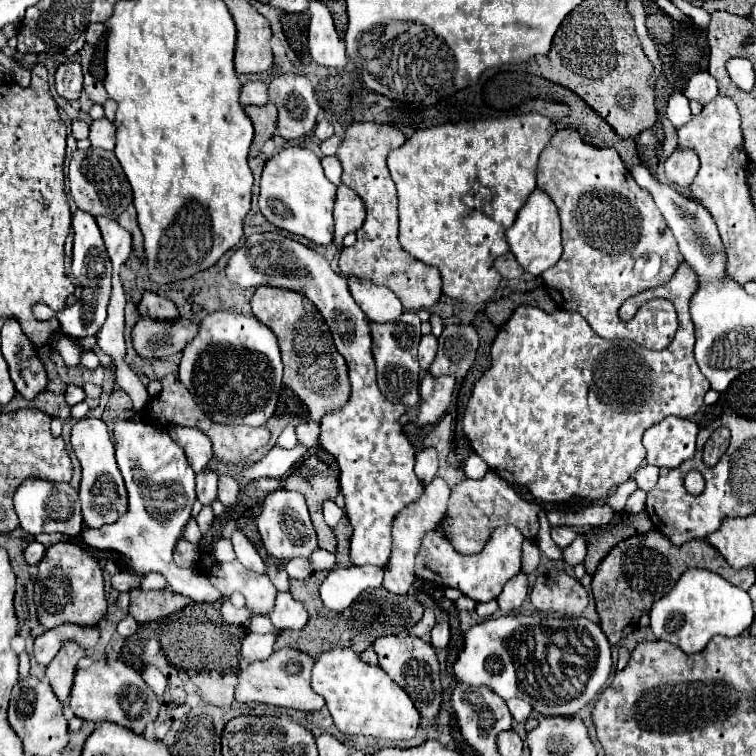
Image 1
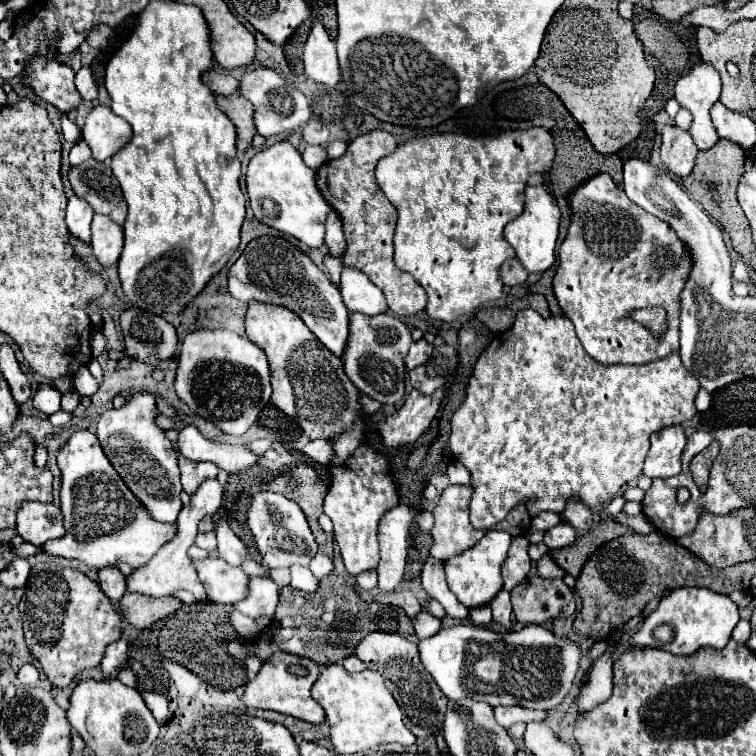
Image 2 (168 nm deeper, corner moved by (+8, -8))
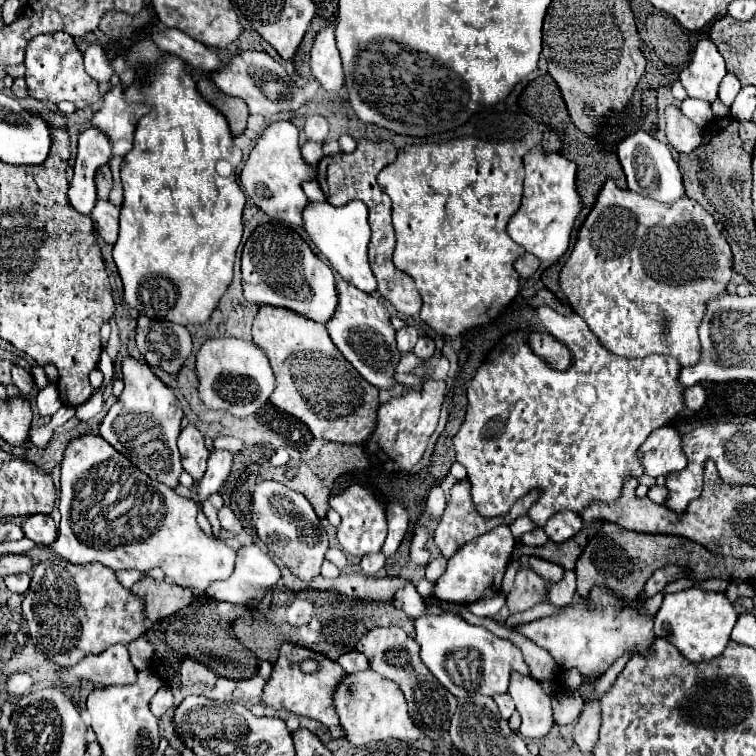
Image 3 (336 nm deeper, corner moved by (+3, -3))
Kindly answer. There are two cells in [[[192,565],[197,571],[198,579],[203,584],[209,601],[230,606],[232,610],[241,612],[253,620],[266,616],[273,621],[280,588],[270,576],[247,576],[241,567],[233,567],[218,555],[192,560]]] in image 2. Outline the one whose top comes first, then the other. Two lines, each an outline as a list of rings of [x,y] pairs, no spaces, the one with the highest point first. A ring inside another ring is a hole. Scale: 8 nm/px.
[[[218,555],[192,560],[192,565],[209,601],[230,606],[247,596],[249,576],[241,567],[233,567]]]
[[[249,576],[247,596],[240,602],[231,604],[230,607],[253,620],[266,616],[273,621],[279,593],[280,588],[270,576]]]

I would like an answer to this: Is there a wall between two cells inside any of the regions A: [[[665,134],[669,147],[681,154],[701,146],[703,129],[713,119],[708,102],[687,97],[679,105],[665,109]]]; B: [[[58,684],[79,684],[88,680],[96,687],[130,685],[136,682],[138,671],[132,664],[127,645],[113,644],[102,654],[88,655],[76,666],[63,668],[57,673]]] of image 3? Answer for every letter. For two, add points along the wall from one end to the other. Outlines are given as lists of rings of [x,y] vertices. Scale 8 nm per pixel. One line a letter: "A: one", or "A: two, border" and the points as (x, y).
A: two, border (679, 104), (680, 111), (685, 116), (694, 120), (702, 129)
B: one

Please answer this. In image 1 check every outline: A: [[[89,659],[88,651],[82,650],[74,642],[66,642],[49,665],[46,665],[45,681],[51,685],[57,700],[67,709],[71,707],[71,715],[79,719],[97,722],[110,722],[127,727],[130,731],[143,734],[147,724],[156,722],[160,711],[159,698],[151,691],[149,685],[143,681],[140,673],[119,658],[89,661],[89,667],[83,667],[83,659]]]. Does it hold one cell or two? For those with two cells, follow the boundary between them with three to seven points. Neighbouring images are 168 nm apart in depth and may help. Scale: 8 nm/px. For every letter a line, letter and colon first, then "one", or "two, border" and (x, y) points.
A: two, border (81, 664), (74, 670), (72, 687), (66, 706)

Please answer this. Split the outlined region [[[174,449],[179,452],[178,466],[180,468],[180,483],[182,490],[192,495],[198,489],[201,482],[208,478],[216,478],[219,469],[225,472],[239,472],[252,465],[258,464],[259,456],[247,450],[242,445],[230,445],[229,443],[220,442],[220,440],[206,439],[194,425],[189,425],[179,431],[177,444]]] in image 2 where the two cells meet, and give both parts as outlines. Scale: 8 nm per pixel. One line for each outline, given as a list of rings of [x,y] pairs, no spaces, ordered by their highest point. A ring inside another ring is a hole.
[[[189,424],[179,431],[174,449],[190,461],[212,462],[216,468],[228,473],[248,469],[258,464],[260,459],[242,445],[230,445],[217,439],[207,440],[194,425]]]
[[[180,453],[178,454],[178,466],[182,490],[186,491],[189,496],[198,489],[205,479],[216,478],[219,470],[212,462],[190,461]]]

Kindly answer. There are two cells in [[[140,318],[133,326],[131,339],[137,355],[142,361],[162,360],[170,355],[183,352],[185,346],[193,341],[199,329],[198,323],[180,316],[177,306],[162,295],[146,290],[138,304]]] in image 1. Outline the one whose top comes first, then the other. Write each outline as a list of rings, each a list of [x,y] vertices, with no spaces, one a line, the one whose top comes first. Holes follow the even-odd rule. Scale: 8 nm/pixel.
[[[146,290],[142,292],[142,299],[138,304],[140,316],[148,316],[153,319],[173,320],[180,317],[177,306],[162,295]]]
[[[140,316],[133,326],[131,339],[140,360],[152,362],[183,352],[197,336],[198,329],[198,323],[182,316],[173,320]]]

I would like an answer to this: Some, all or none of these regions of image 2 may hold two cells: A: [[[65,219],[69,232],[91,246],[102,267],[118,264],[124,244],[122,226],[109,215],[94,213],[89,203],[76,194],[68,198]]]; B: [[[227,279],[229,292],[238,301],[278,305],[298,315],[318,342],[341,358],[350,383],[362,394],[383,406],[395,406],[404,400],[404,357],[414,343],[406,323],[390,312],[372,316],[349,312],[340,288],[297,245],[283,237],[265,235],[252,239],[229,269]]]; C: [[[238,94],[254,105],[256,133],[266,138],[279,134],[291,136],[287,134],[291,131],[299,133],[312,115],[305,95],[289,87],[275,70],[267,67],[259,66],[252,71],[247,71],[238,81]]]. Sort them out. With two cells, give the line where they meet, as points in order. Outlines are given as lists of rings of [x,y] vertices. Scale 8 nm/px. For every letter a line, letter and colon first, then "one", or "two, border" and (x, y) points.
A: two, border (94, 213), (90, 221), (90, 244)
B: two, border (350, 312), (348, 315), (348, 335), (341, 358)
C: one

